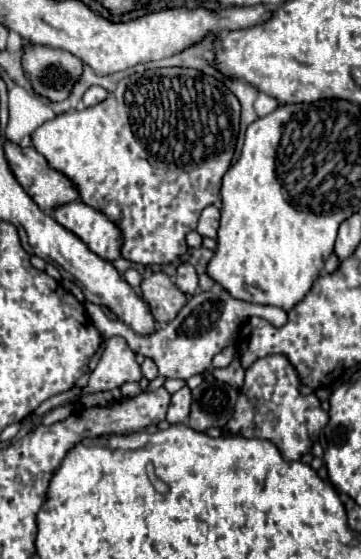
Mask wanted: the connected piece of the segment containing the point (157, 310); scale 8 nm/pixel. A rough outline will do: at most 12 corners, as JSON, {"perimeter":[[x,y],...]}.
{"perimeter":[[165,272],[141,284],[155,322],[167,324],[185,306],[185,294]]}

